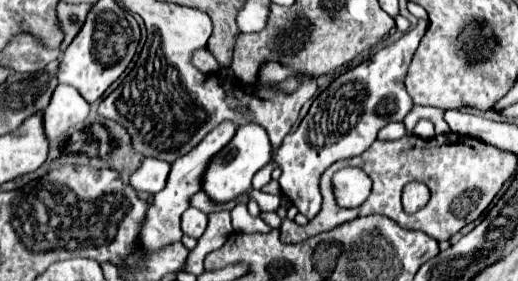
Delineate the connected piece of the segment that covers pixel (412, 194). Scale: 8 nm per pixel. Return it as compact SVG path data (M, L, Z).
M410 182L402 192L402 205L406 213L416 213L428 201L428 189L420 182Z

